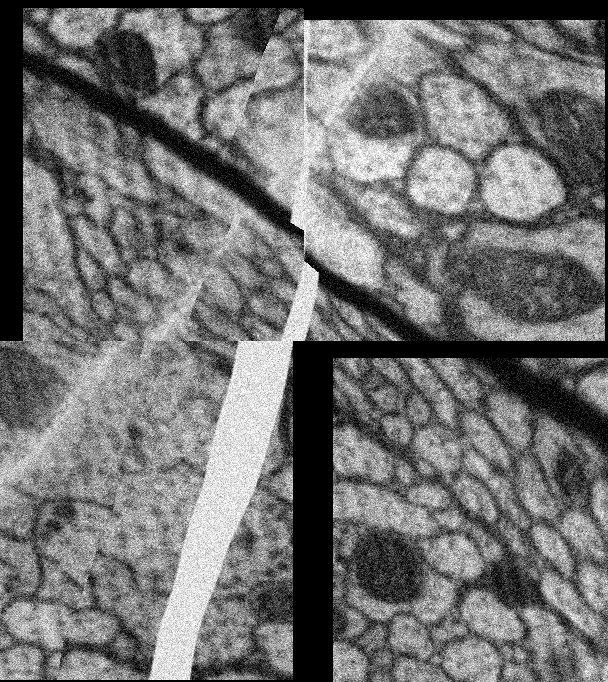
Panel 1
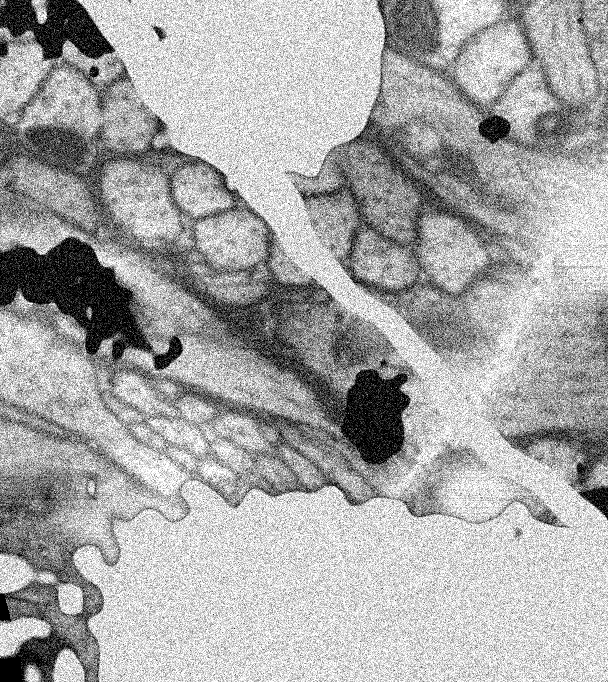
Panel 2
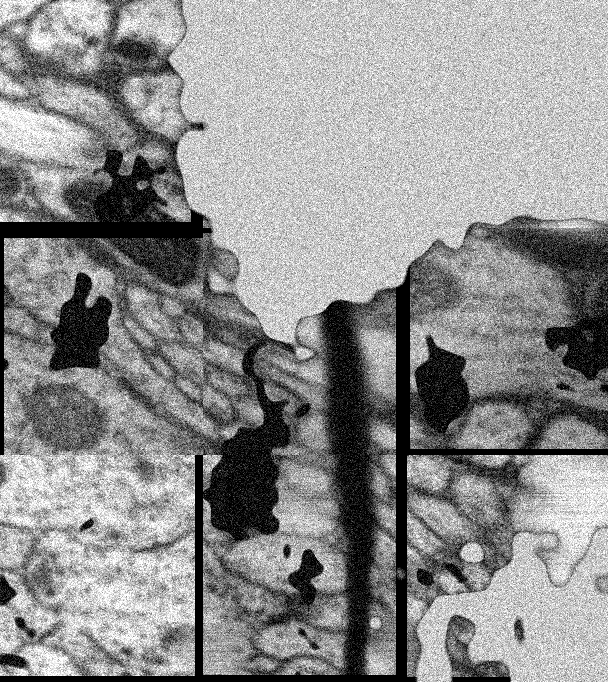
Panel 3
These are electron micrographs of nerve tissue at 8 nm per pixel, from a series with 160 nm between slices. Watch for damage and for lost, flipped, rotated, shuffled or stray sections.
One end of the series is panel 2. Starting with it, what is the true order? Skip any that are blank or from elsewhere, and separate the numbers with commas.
2, 3, 1

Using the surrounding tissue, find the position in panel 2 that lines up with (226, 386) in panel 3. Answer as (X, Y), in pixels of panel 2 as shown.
(224, 449)

